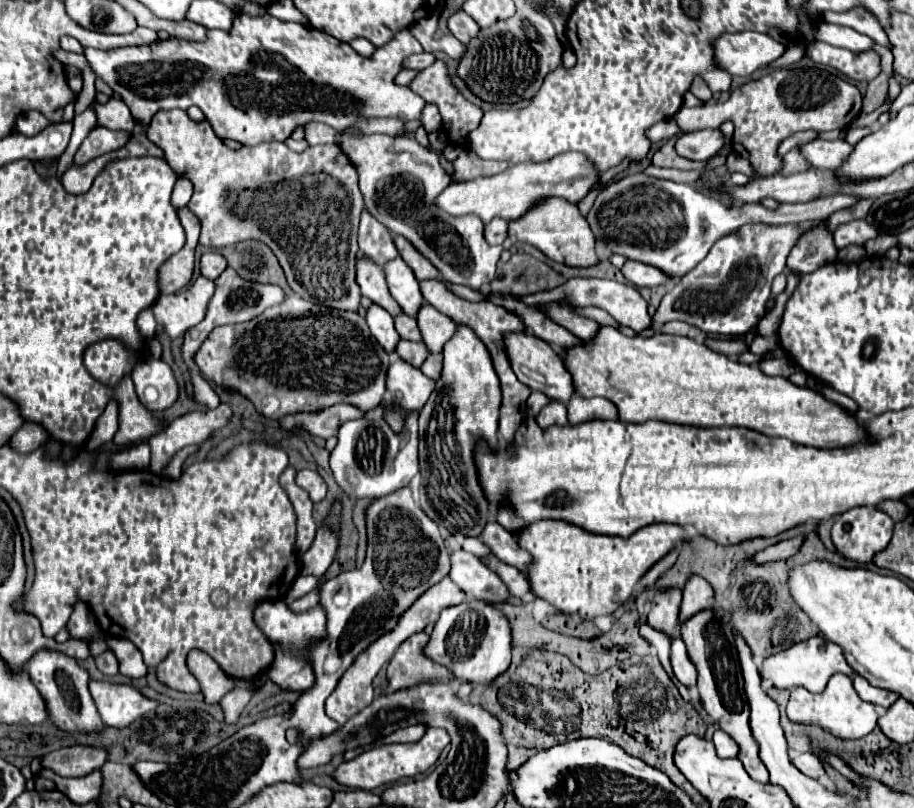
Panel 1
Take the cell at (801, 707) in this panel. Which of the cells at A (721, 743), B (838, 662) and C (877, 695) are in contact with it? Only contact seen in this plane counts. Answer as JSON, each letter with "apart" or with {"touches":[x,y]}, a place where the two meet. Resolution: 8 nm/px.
{"A":"apart","B":{"touches":[825,686]},"C":{"touches":[861,697]}}

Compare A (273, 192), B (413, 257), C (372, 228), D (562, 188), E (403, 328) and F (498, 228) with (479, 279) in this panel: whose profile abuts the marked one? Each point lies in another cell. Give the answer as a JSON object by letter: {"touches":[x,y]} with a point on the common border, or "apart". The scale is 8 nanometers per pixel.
{"A":{"touches":[356,172]},"B":{"touches":[419,252]},"C":{"touches":[379,221]},"D":{"touches":[454,215]},"E":"apart","F":{"touches":[487,241]}}

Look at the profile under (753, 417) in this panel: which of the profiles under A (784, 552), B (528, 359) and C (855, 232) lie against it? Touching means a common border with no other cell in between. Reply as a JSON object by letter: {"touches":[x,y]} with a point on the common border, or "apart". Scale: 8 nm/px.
{"A":"apart","B":{"touches":[568,372]},"C":"apart"}

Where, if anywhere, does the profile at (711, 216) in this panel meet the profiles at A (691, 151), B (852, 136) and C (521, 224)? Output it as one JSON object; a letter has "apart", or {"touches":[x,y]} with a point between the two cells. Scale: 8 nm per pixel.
{"A":"apart","B":"apart","C":{"touches":[591,230]}}

